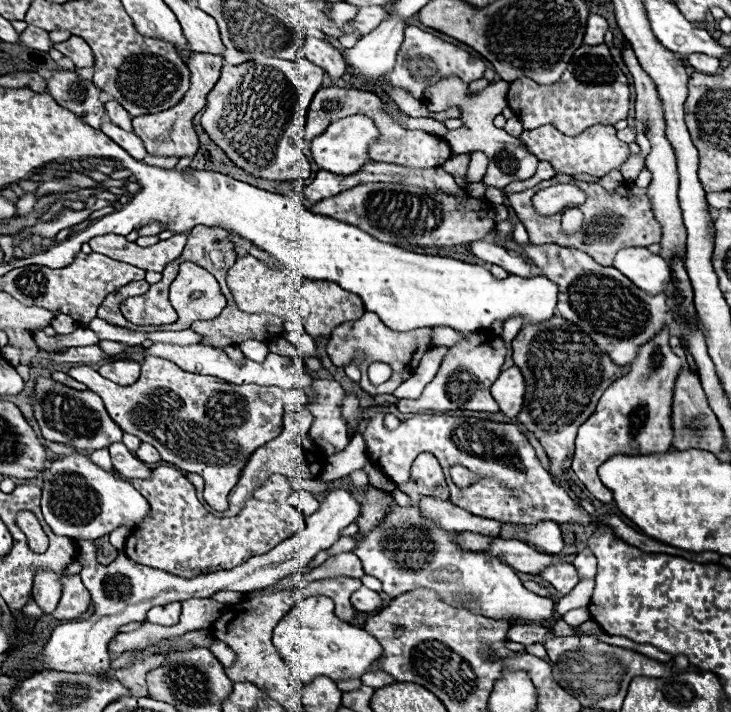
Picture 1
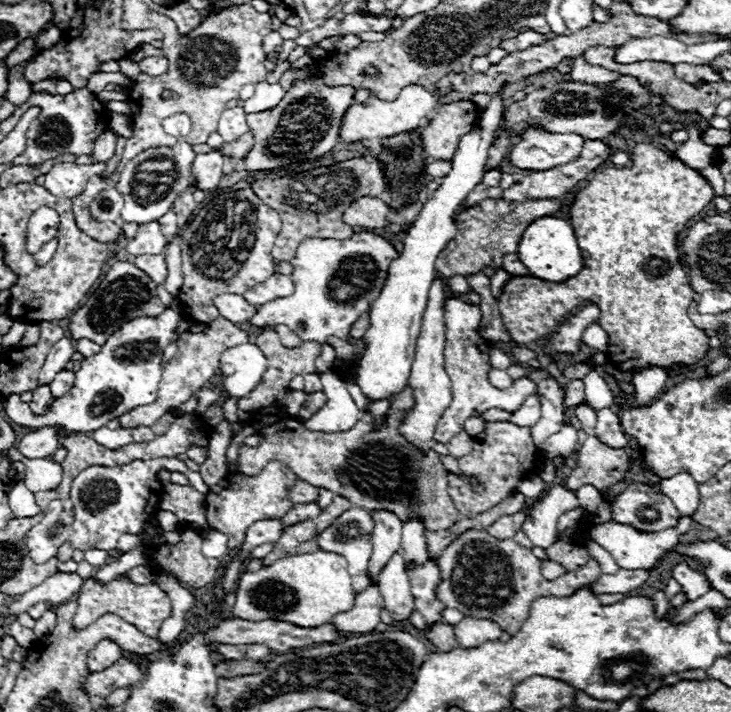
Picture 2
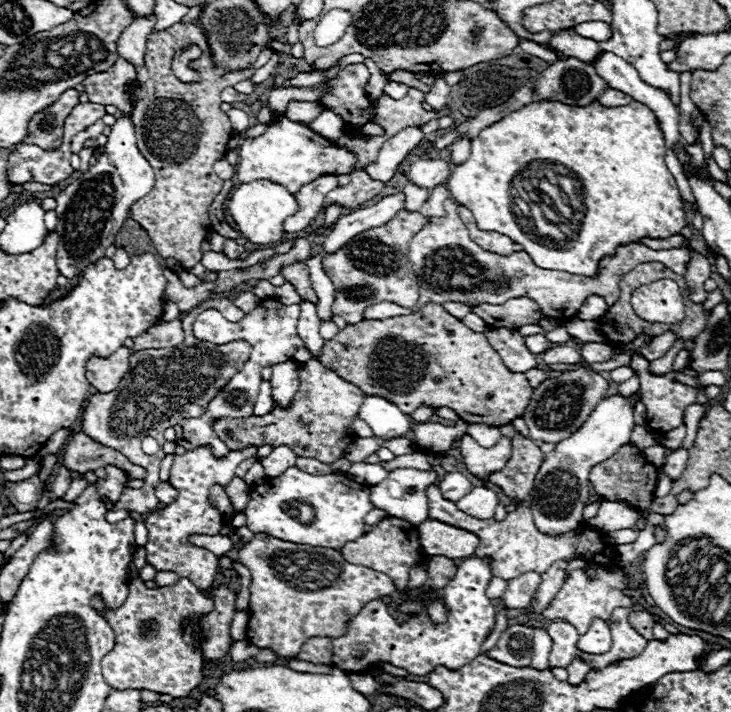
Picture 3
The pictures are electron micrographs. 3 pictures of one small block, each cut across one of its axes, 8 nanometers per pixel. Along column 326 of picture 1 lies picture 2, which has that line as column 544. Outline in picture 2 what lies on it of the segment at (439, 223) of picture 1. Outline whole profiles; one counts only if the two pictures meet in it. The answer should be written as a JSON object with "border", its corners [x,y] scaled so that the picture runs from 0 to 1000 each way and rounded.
{"border":[[[744,278],[744,281],[722,281],[722,284],[695,284],[695,281],[657,281],[654,287],[632,295],[624,301],[624,334],[602,354],[596,365],[596,376],[607,390],[616,390],[621,385],[651,385],[662,374],[687,376],[687,360],[689,354],[706,354],[711,331],[717,329],[717,320],[728,309],[736,309],[739,303],[755,303],[769,292],[766,281]]]}

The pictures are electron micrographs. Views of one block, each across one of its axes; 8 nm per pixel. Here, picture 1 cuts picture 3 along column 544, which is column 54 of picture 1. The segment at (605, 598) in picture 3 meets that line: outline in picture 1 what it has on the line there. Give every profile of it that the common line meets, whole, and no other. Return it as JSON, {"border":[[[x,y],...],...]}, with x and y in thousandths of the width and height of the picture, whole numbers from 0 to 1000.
{"border":[[[90,809],[90,812],[85,812],[85,820],[88,820],[85,840],[82,840],[77,857],[71,860],[71,865],[77,871],[109,868],[126,851],[123,831],[115,826],[109,809]]]}

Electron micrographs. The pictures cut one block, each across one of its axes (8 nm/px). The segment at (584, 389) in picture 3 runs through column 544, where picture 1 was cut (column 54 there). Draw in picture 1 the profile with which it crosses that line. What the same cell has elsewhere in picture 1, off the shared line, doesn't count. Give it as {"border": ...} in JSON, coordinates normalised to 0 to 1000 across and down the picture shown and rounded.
{"border":[[[49,528],[44,553],[44,579],[55,598],[57,615],[101,626],[104,632],[126,635],[131,629],[148,629],[153,618],[164,618],[164,612],[170,610],[142,576],[142,565],[137,556],[131,556],[123,548],[93,545],[71,534],[68,528]]]}

